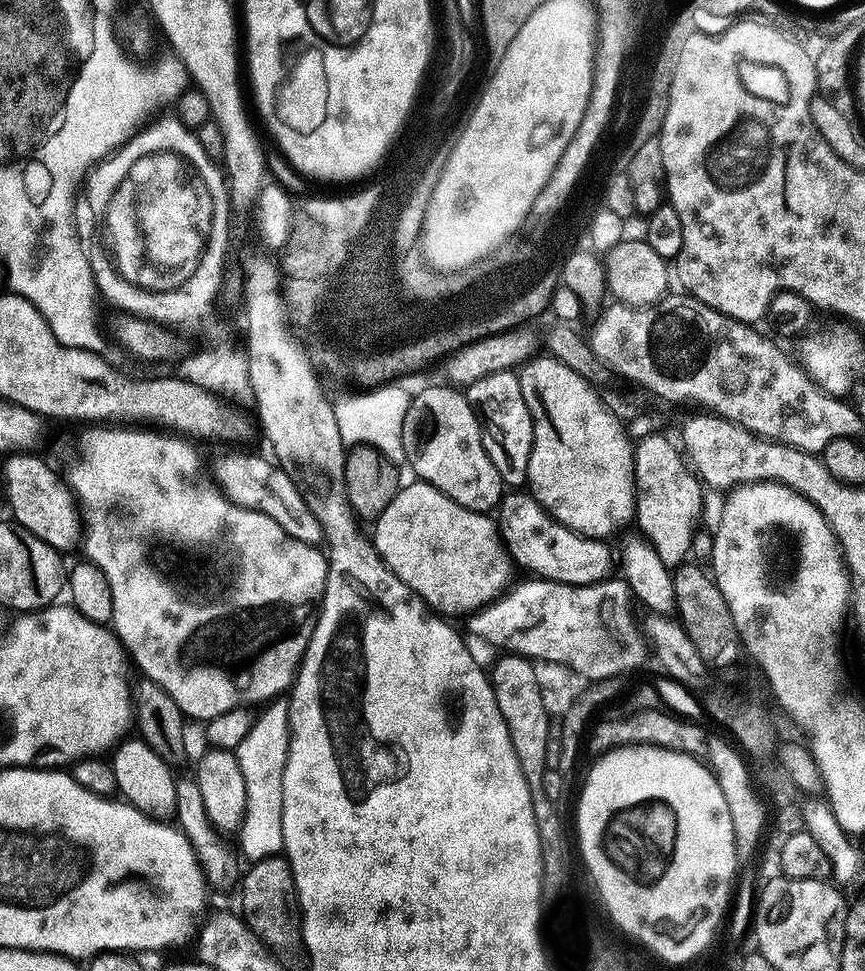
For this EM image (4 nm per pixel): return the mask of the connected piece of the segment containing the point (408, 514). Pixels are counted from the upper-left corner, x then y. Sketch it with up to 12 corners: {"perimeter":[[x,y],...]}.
{"perimeter":[[405,483],[370,539],[441,613],[481,609],[514,565],[485,513]]}

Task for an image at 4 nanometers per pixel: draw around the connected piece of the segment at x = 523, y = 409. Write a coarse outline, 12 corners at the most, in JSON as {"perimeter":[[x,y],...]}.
{"perimeter":[[520,377],[468,385],[482,446],[508,486],[528,479],[534,426]]}

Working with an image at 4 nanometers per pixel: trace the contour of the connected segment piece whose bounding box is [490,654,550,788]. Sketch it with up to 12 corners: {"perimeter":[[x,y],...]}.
{"perimeter":[[504,654],[490,679],[526,782],[542,784],[550,715],[535,663]]}

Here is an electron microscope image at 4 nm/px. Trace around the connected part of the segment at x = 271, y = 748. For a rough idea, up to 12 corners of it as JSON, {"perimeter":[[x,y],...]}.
{"perimeter":[[288,700],[234,749],[246,778],[238,839],[248,862],[284,850]]}

